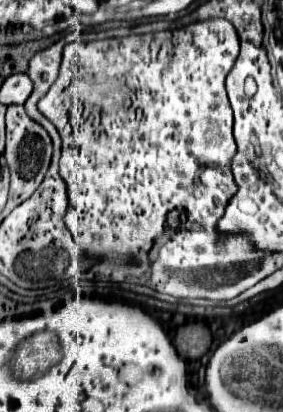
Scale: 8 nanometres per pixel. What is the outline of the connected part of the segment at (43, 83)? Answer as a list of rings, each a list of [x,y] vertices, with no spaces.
[[[73,32],[67,33],[55,42],[52,47],[36,53],[30,59],[28,75],[34,81],[34,91],[32,91],[32,95],[26,101],[26,111],[30,115],[34,115],[38,111],[38,107],[36,107],[38,101],[48,93],[48,89],[58,79],[58,67],[60,67],[60,61],[62,61],[63,48],[71,42],[73,42]]]

